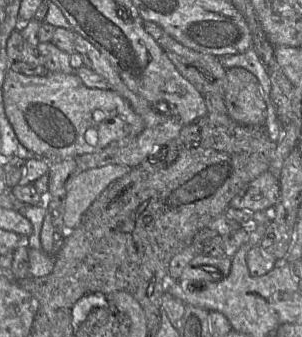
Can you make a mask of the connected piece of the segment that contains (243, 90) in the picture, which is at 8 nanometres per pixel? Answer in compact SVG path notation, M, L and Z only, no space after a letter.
M242 67L226 70L224 91L229 117L242 125L265 125L267 105L257 77Z

